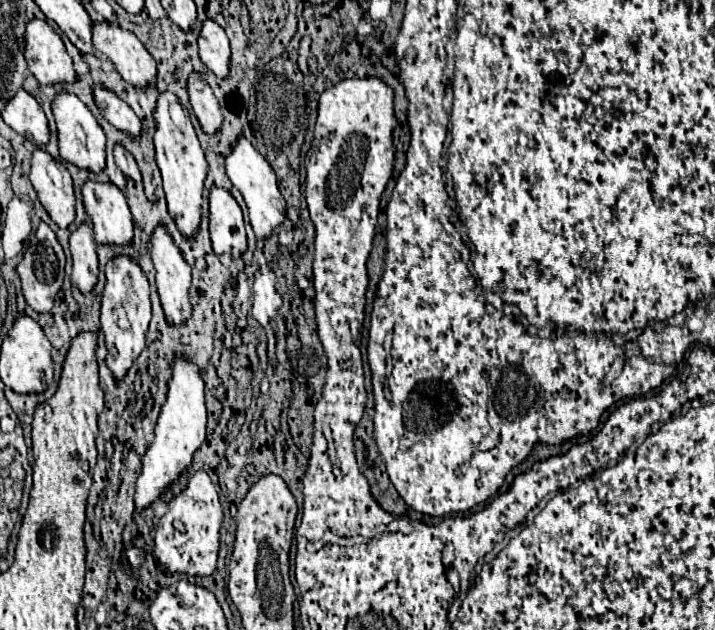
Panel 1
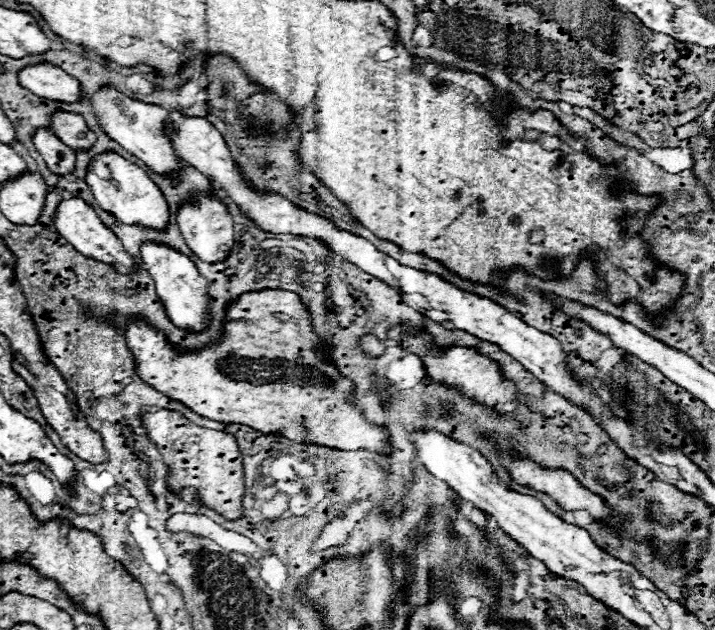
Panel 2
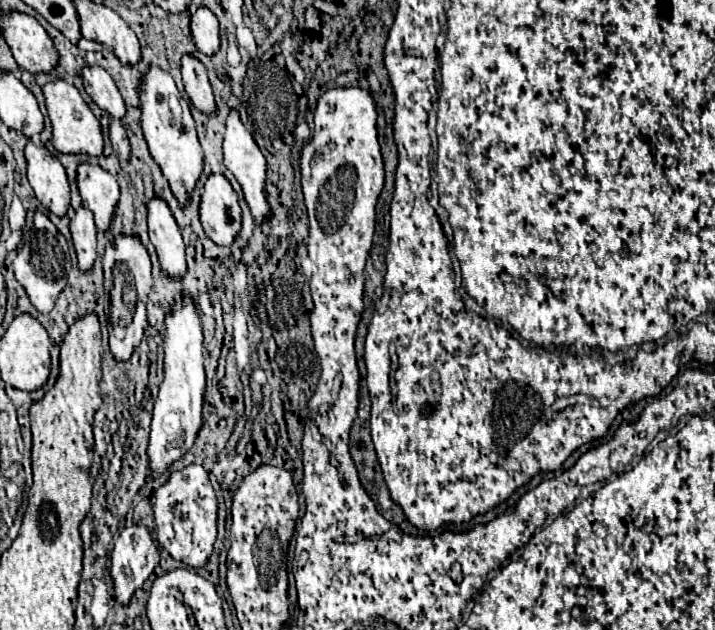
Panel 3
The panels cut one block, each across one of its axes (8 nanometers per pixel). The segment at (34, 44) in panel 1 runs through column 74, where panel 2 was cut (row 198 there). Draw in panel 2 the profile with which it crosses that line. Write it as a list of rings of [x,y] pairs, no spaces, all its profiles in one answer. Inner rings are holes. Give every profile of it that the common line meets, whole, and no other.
[[[70,198],[70,200],[64,200],[60,206],[58,206],[58,214],[56,214],[56,228],[58,232],[78,250],[82,252],[84,256],[90,256],[94,260],[100,260],[104,264],[110,264],[112,268],[116,268],[116,272],[120,274],[132,274],[136,272],[136,258],[130,256],[122,242],[116,238],[116,234],[98,218],[98,214],[94,212],[94,208],[84,202],[82,198]]]

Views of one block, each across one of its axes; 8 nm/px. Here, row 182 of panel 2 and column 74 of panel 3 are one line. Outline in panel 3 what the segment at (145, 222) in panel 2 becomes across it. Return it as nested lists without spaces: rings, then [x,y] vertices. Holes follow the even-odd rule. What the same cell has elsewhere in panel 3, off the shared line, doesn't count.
[[[54,80],[46,84],[44,88],[46,96],[46,110],[52,122],[52,134],[54,134],[54,148],[60,154],[88,154],[88,156],[100,156],[104,150],[104,140],[102,140],[102,128],[98,118],[92,114],[92,110],[86,106],[82,100],[80,92],[64,82],[64,80]]]

